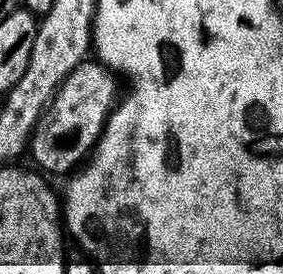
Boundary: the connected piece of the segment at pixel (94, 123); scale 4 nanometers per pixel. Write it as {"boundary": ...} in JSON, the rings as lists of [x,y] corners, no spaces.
{"boundary":[[[93,58],[82,60],[79,66],[75,66],[75,70],[71,70],[69,77],[57,87],[57,93],[53,95],[51,102],[43,110],[43,114],[37,120],[37,125],[29,136],[28,155],[33,155],[34,162],[38,164],[34,165],[42,173],[72,173],[92,153],[97,139],[101,136],[101,131],[105,128],[109,113],[112,112],[113,105],[119,99],[117,83],[119,83],[118,77],[110,72],[104,64]]]}

